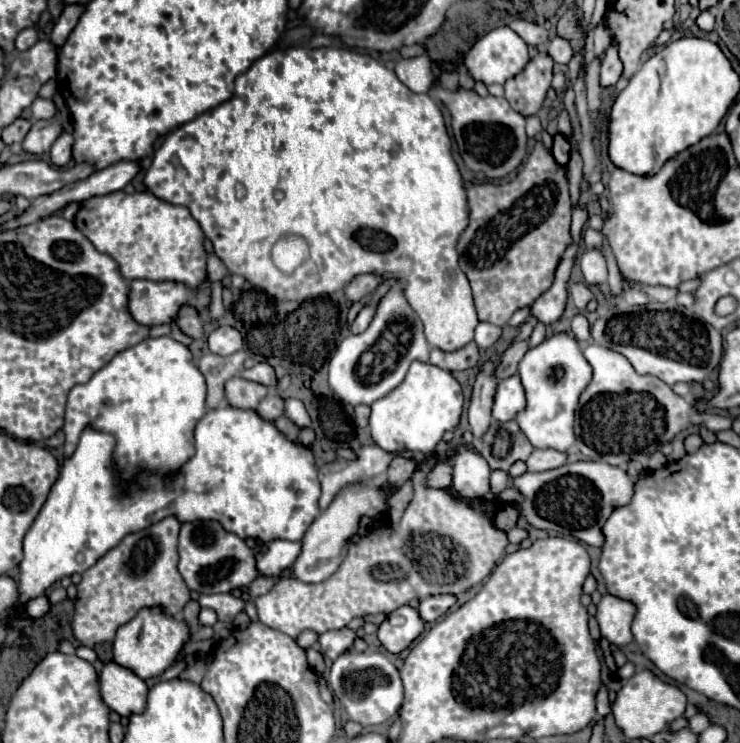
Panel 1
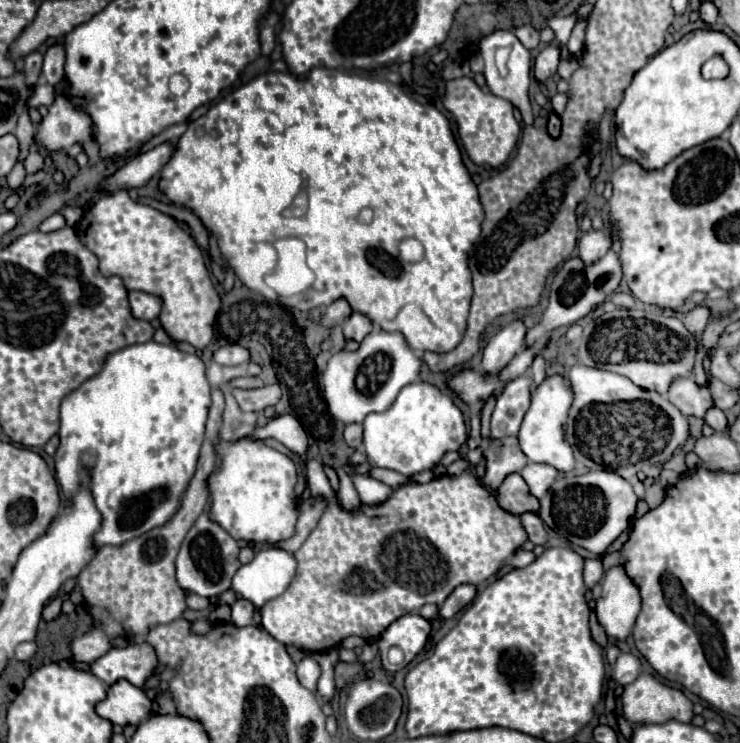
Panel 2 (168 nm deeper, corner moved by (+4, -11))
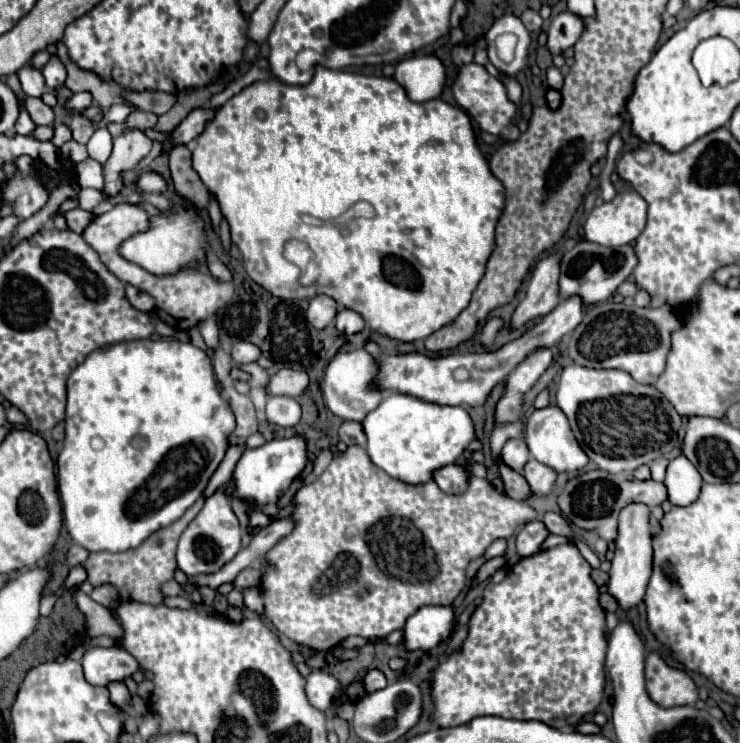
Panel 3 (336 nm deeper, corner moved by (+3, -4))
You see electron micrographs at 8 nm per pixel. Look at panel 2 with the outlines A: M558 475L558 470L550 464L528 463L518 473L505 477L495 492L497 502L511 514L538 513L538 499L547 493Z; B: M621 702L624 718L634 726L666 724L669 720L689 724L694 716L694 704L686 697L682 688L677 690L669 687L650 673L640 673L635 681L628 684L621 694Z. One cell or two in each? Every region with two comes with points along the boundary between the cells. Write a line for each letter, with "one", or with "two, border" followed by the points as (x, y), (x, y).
A: two, border (518, 472), (528, 490), (537, 499)
B: one

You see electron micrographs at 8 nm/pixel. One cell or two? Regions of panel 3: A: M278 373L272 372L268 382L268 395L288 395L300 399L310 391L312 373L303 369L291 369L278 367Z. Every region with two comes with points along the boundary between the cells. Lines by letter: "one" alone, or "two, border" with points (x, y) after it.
A: one

